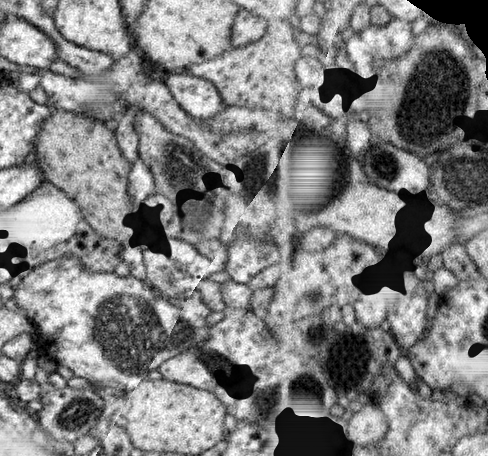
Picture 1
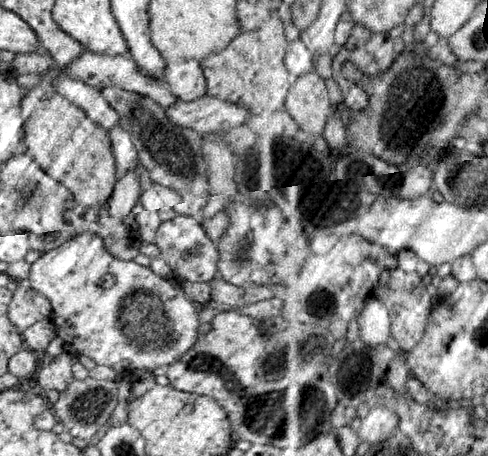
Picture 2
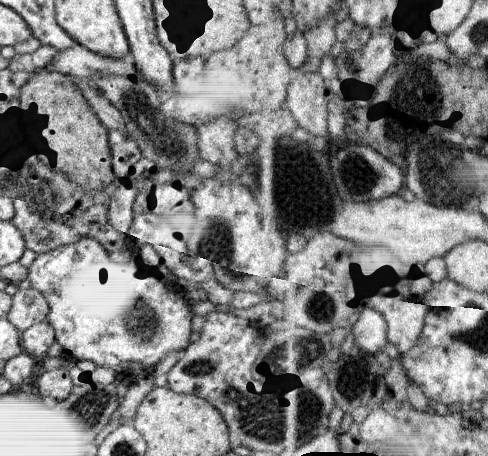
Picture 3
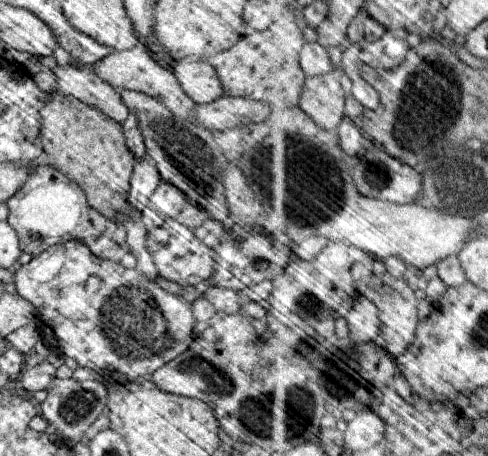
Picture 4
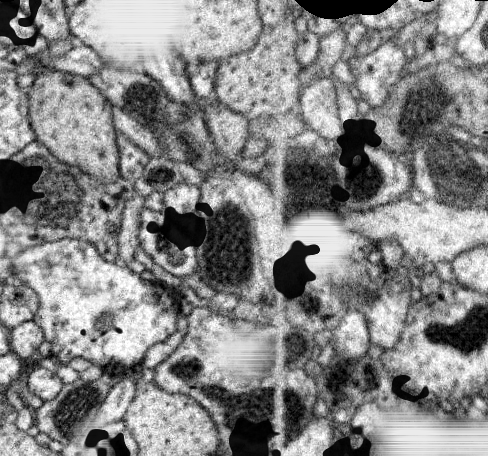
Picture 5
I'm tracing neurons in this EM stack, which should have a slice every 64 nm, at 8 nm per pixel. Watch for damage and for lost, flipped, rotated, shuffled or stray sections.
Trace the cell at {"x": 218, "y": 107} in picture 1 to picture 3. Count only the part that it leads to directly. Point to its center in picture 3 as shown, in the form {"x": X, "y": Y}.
{"x": 189, "y": 74}

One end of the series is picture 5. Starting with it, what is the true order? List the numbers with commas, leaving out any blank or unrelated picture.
5, 3, 2, 4, 1

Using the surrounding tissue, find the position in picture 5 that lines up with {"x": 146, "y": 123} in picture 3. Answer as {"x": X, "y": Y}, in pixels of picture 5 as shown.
{"x": 158, "y": 125}

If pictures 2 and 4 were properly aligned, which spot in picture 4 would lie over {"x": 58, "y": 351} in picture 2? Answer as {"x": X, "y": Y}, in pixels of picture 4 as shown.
{"x": 44, "y": 353}

